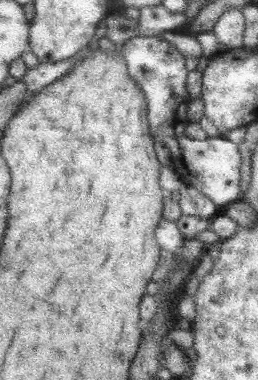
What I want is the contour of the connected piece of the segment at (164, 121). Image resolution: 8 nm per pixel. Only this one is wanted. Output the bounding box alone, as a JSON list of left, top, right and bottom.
[120,35,242,208]

